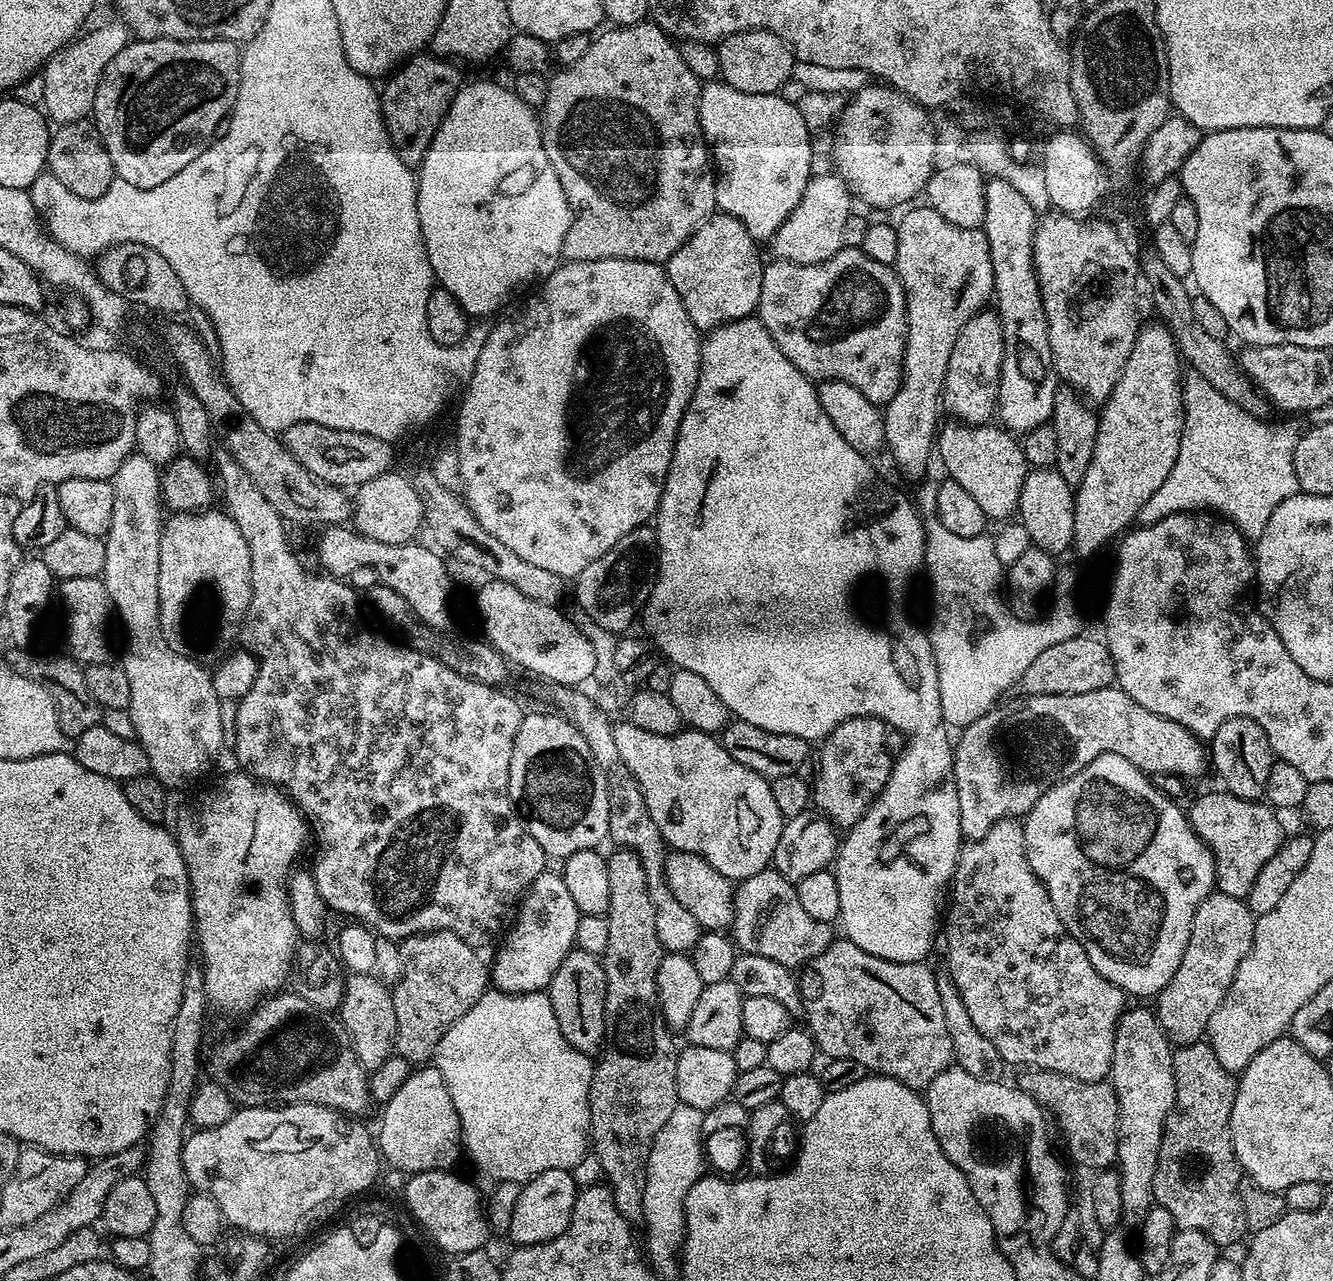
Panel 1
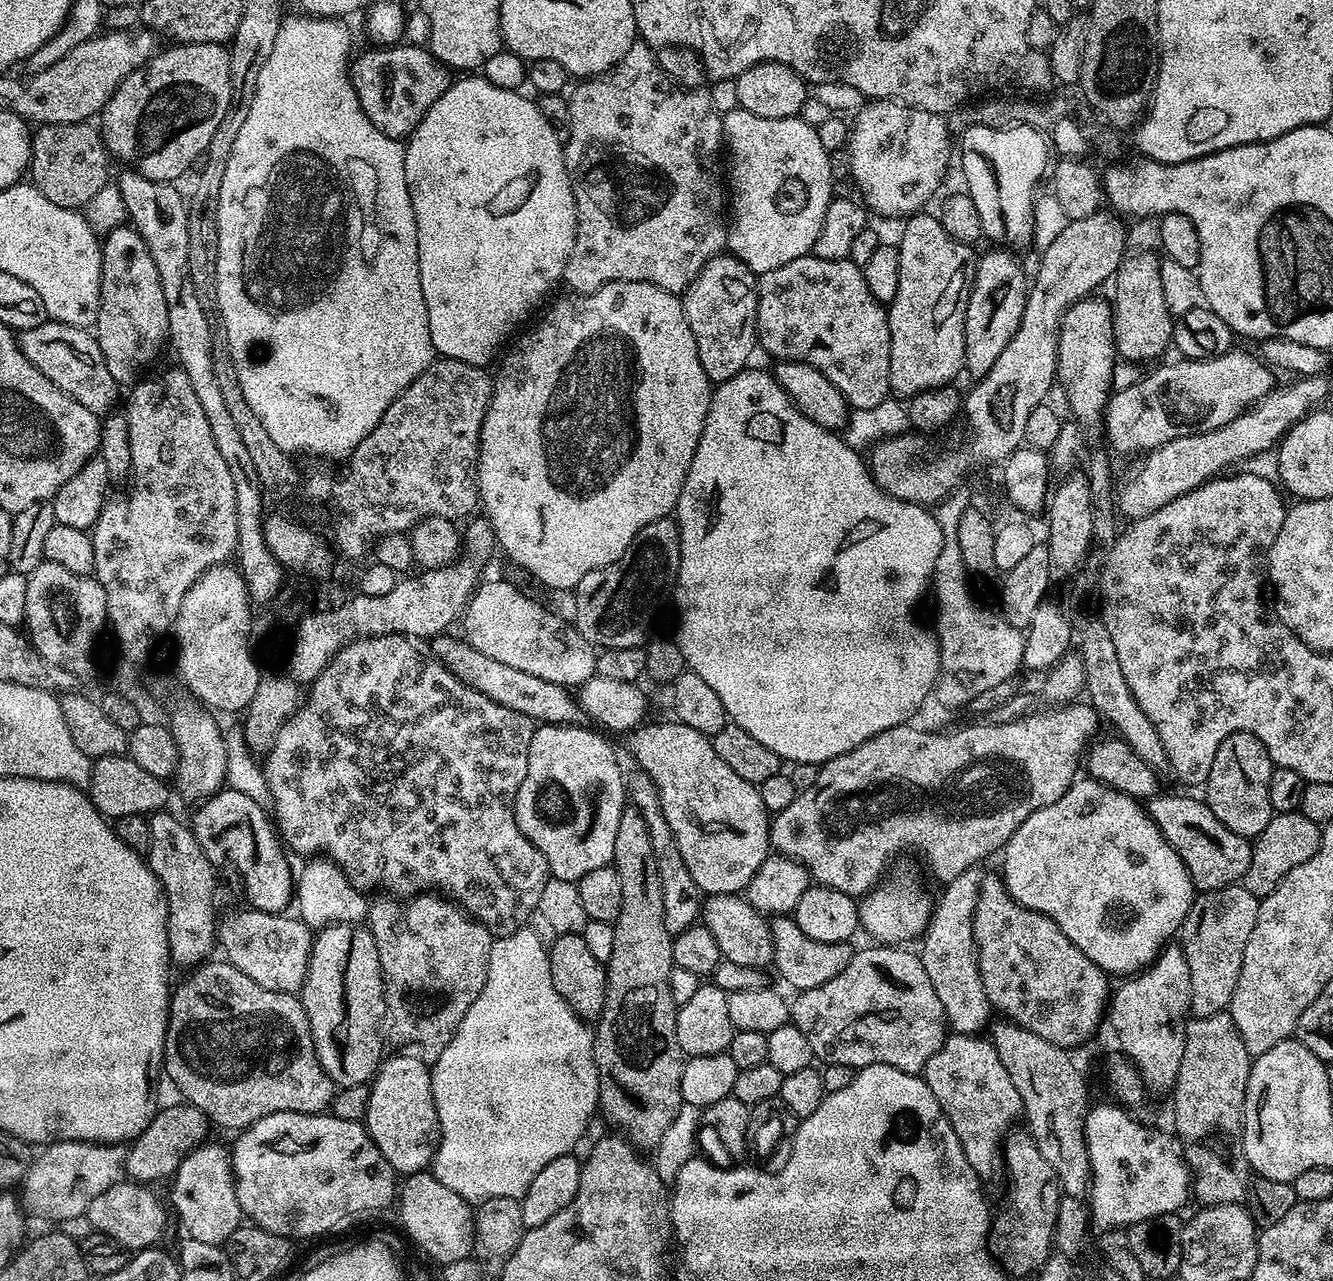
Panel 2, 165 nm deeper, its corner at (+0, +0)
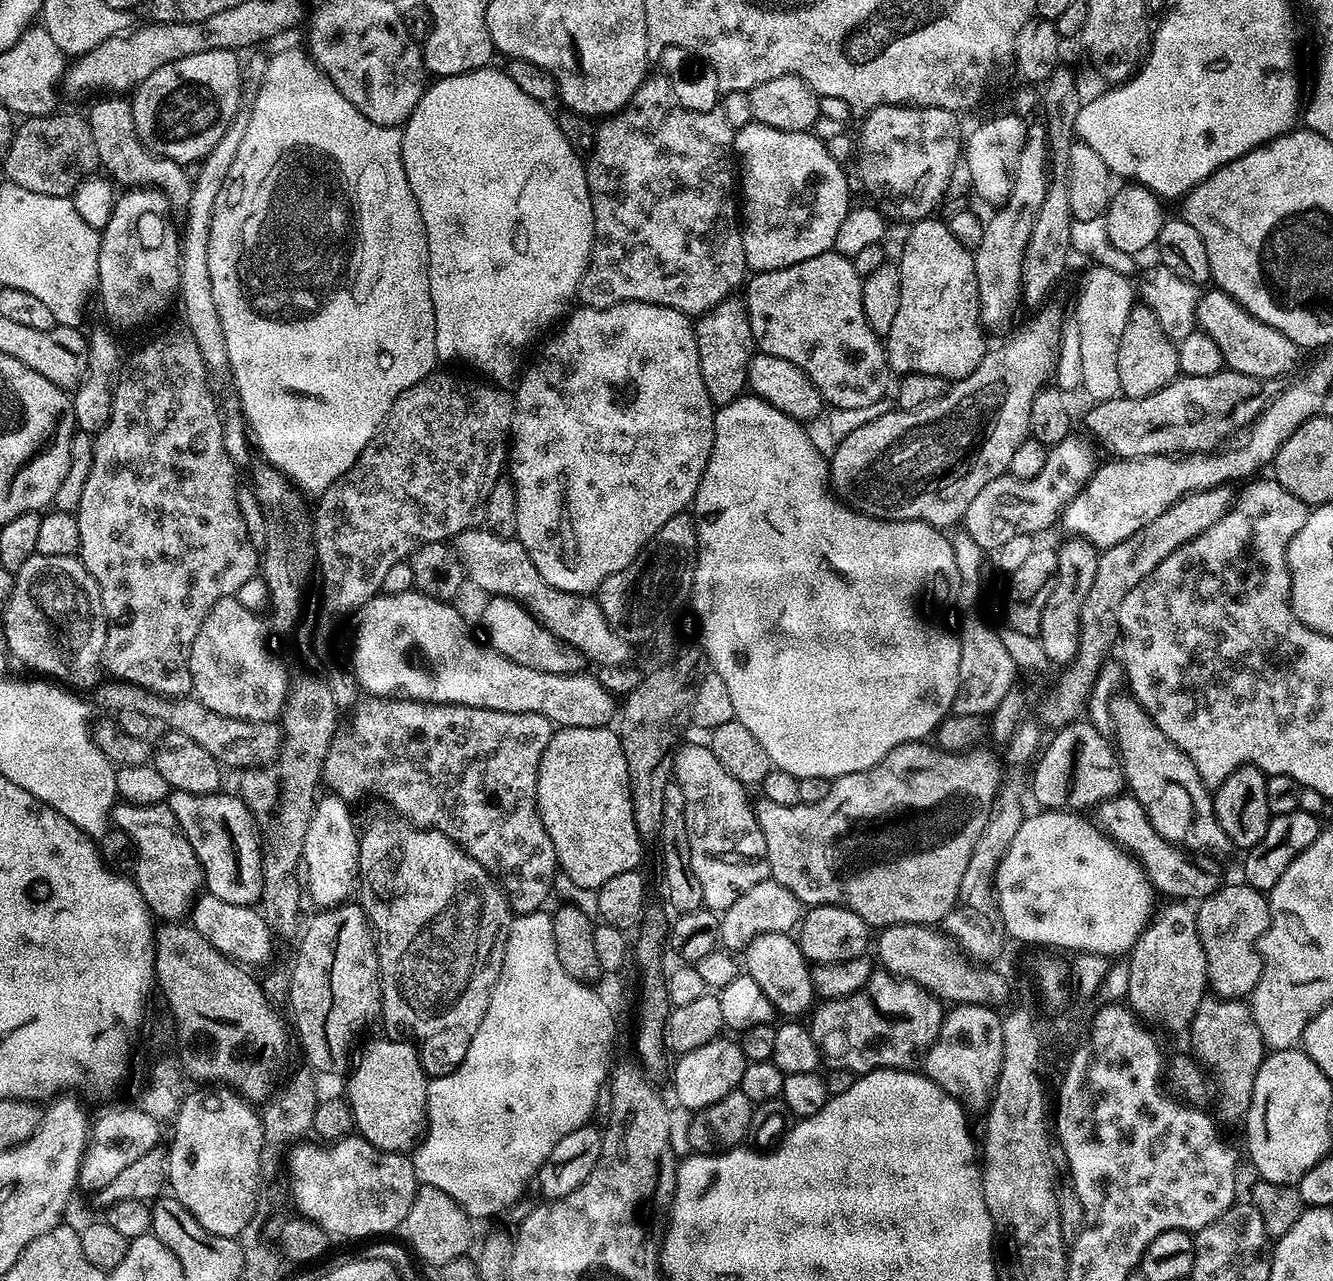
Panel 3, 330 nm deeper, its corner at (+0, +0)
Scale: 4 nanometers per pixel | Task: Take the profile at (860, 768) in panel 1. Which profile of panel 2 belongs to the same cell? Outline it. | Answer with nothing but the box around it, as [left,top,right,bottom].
[770,702,1102,898]

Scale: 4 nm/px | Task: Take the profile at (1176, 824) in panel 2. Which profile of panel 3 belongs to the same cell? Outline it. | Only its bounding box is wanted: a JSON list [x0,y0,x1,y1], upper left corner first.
[1094,794,1222,902]

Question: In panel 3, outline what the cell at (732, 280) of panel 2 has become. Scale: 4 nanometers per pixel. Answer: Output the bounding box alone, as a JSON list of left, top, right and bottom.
[694,299,754,406]

